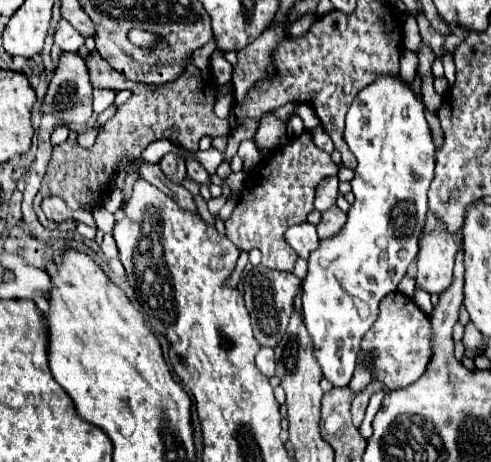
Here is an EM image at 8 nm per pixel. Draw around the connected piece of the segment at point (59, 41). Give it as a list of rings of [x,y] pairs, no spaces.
[[[61,19],[57,31],[55,31],[55,45],[59,45],[63,51],[79,51],[79,47],[85,43],[85,39],[65,21]]]

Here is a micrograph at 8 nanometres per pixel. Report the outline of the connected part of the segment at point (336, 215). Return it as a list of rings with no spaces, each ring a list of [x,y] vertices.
[[[331,207],[329,211],[323,213],[321,223],[317,225],[317,233],[319,233],[319,237],[321,237],[321,239],[329,239],[329,237],[333,237],[335,233],[339,233],[339,231],[343,229],[345,221],[347,221],[347,215],[345,215],[339,207]]]

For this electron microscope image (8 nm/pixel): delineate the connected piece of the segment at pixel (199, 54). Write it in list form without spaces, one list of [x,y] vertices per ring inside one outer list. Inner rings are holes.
[[[215,39],[209,41],[207,47],[203,47],[201,51],[195,51],[191,55],[191,59],[179,79],[175,79],[171,83],[163,83],[159,87],[125,79],[97,51],[91,51],[91,57],[87,59],[87,67],[91,73],[93,87],[115,89],[115,91],[129,89],[129,91],[133,91],[133,95],[103,125],[103,129],[99,131],[97,141],[91,149],[85,149],[77,143],[77,133],[69,133],[69,139],[65,143],[53,147],[53,155],[47,165],[43,185],[33,201],[33,209],[43,227],[73,231],[77,225],[77,221],[67,221],[67,223],[49,221],[41,211],[41,201],[45,197],[51,197],[51,195],[61,197],[67,203],[67,207],[73,211],[77,211],[77,209],[91,211],[95,207],[95,199],[99,195],[107,195],[107,191],[109,191],[107,187],[113,187],[119,161],[123,157],[139,155],[149,143],[153,143],[157,139],[177,139],[185,149],[195,151],[197,143],[203,135],[209,135],[209,137],[229,135],[229,131],[231,131],[229,121],[217,119],[213,115],[213,105],[217,99],[217,83],[215,83],[215,79],[211,79],[211,71],[209,71],[209,57],[213,51],[215,51]],[[91,187],[99,187],[99,189],[91,191]]]

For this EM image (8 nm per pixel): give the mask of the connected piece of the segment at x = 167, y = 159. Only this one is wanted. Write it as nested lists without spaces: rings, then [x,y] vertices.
[[[165,155],[165,157],[159,161],[159,167],[161,167],[161,171],[167,175],[167,179],[169,179],[171,183],[181,185],[181,181],[185,179],[185,159],[183,159],[183,157]]]

